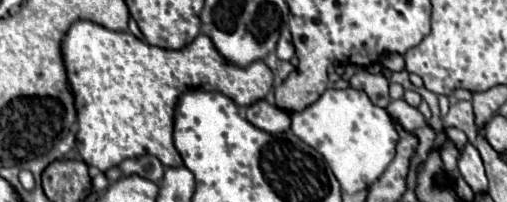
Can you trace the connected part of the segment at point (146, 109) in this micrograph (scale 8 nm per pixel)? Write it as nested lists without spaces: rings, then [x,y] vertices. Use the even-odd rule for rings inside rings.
[[[79,20],[71,24],[71,28],[67,30],[61,42],[61,54],[67,70],[69,88],[75,98],[75,110],[79,122],[79,132],[75,140],[77,152],[81,154],[87,166],[95,166],[101,172],[119,166],[125,158],[135,158],[145,154],[157,156],[165,166],[181,166],[183,158],[173,146],[173,110],[181,92],[193,88],[215,90],[229,96],[239,106],[249,106],[265,98],[273,82],[273,72],[265,66],[265,62],[253,62],[245,70],[233,66],[215,50],[213,42],[203,34],[199,34],[189,46],[181,50],[163,50],[147,42],[141,42],[129,32],[113,32],[95,22]]]

